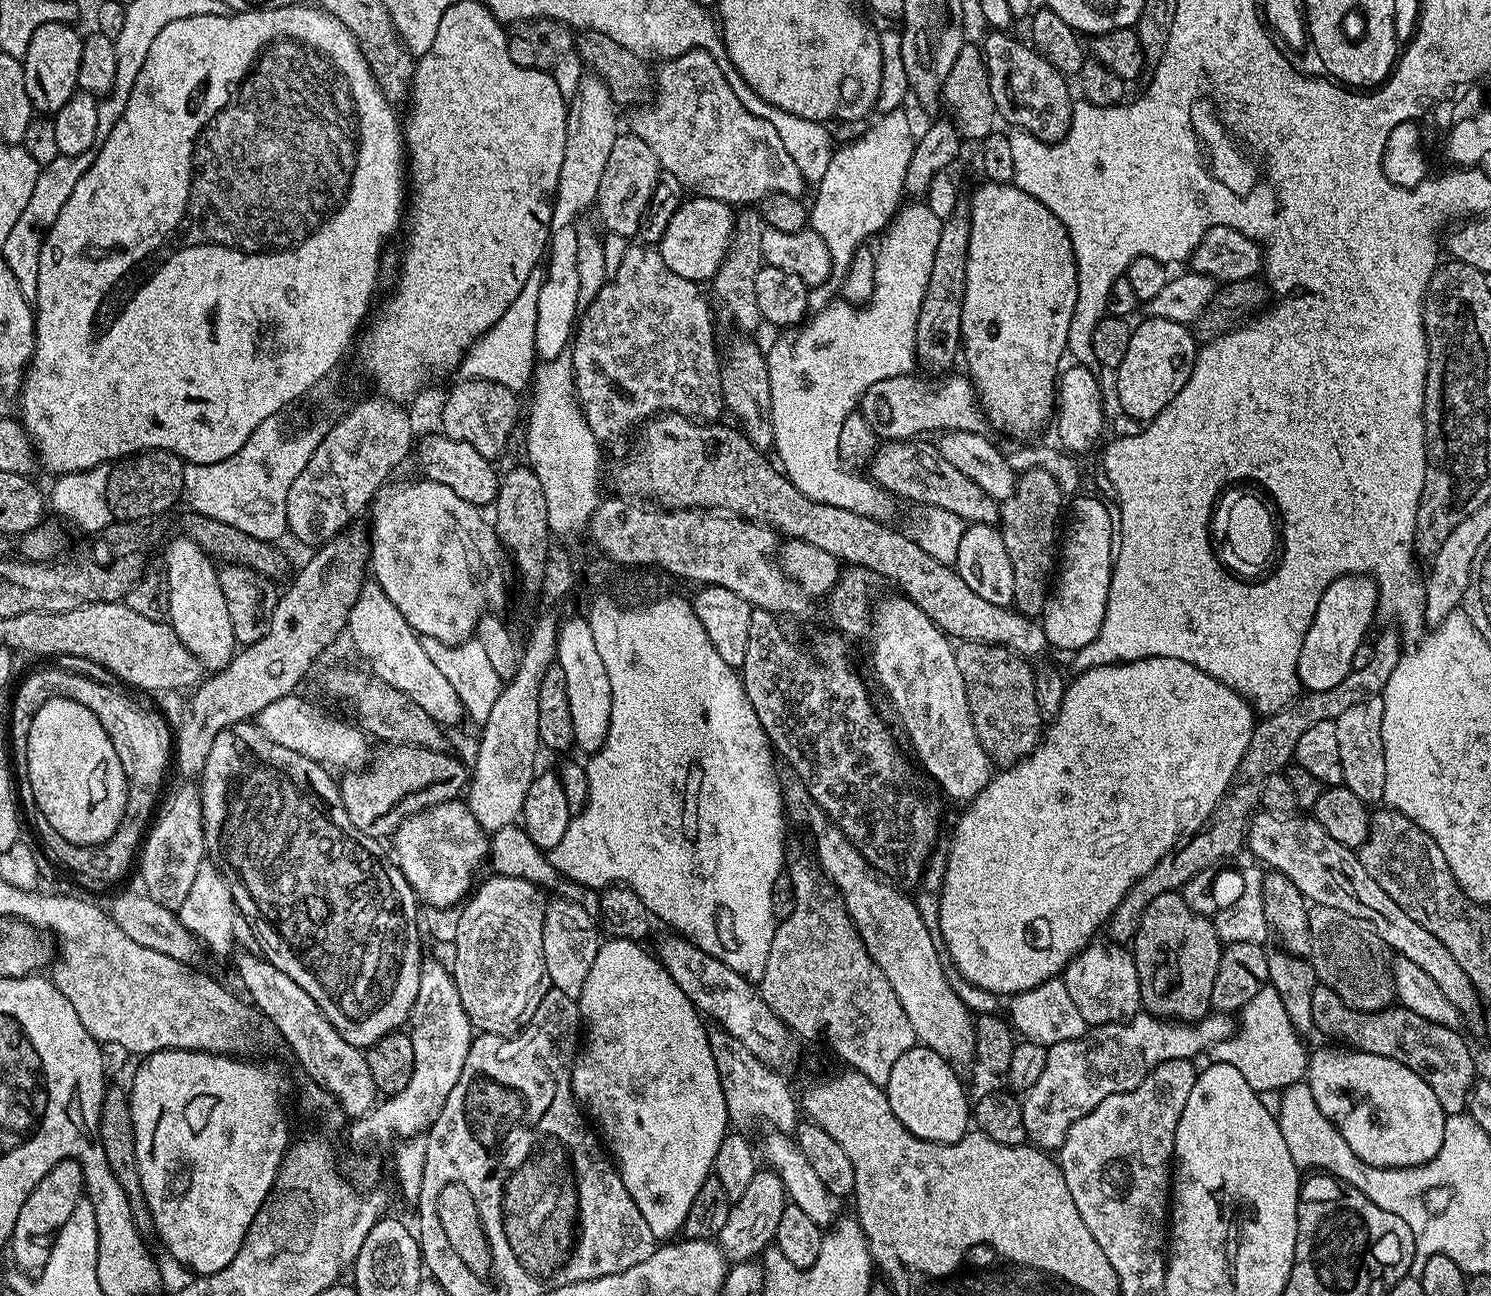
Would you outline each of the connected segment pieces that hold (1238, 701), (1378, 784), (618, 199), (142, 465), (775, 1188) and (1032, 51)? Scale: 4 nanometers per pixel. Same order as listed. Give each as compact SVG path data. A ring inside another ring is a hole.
M1151 656L1145 660L1129 660L1119 664L1103 664L1097 668L1091 668L1085 672L1073 675L1073 677L1073 680L1071 677L1070 683L1065 687L1060 713L1057 714L1055 720L1047 725L1046 731L1043 733L1040 743L1036 745L1035 750L1032 751L1029 756L1018 761L1017 764L1005 767L1003 770L997 771L995 775L993 775L991 782L972 799L967 807L965 807L968 809L961 814L960 821L957 822L956 829L952 832L952 845L949 846L948 852L946 851L944 883L938 893L940 898L939 939L946 949L946 956L950 964L950 959L952 959L953 966L960 971L957 973L974 986L978 986L987 992L993 992L998 998L1011 998L1018 992L1034 990L1034 986L1042 986L1042 982L1057 979L1057 977L1063 973L1064 967L1069 964L1082 949L1087 948L1089 944L1093 943L1095 936L1092 935L1094 935L1099 928L1101 931L1101 929L1107 925L1108 921L1112 919L1113 912L1115 912L1117 906L1124 901L1128 891L1131 890L1131 888L1133 888L1133 886L1138 883L1167 852L1173 851L1181 841L1199 832L1200 829L1207 824L1209 816L1211 816L1212 811L1216 808L1216 803L1224 797L1224 792L1230 786L1230 782L1238 770L1238 762L1242 762L1242 754L1246 754L1246 746L1250 746L1250 734L1257 726L1257 721L1255 719L1252 720L1252 716L1254 717L1254 709L1248 701L1243 700L1230 686L1226 686L1222 682L1210 678L1210 674L1198 670L1198 666L1190 666L1190 662L1182 662L1182 658Z
M1379 695L1366 702L1358 702L1358 706L1350 706L1346 714L1335 720L1338 730L1338 755L1342 758L1343 783L1369 806L1379 805L1386 790L1386 754L1382 750L1383 713L1384 698Z
M631 134L617 135L614 146L610 149L610 158L606 162L606 170L602 170L602 182L598 182L598 194L596 195L595 211L600 211L600 220L616 236L635 237L640 231L642 214L654 194L654 186L661 174L658 158L654 158L654 150L642 142L642 138Z
M151 448L149 452L137 452L135 456L125 456L112 468L106 486L113 517L120 522L148 522L160 518L156 516L181 503L185 467L185 461L173 452L157 448Z
M758 1170L742 1198L734 1201L726 1226L722 1226L718 1237L724 1259L732 1264L742 1264L745 1260L759 1257L764 1249L775 1241L778 1221L782 1219L782 1210L786 1203L784 1183L774 1170Z
M992 30L987 33L989 36L982 40L982 51L986 70L990 78L990 94L994 98L994 106L1001 121L1013 124L1013 129L1021 132L1028 132L1034 138L1045 140L1047 144L1054 144L1061 140L1068 132L1068 128L1074 119L1074 107L1072 108L1072 92L1068 89L1069 81L1046 58L1042 58L1036 53L1036 49L1024 44L1014 37L1008 36L1007 31Z

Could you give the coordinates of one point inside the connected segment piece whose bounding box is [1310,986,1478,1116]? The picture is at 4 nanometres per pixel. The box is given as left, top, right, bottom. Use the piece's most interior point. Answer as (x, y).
(1439, 1056)

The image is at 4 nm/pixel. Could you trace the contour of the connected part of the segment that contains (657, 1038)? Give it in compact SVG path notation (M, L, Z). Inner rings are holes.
M615 938L605 939L601 943L598 954L594 958L594 966L590 966L590 974L586 974L586 986L582 986L582 994L578 998L586 1039L572 1069L572 1089L577 1101L586 1109L591 1123L598 1129L630 1198L634 1198L638 1210L642 1210L642 1218L646 1218L646 1226L650 1226L656 1241L668 1242L683 1229L686 1214L690 1214L690 1206L694 1203L694 1197L702 1187L702 1182L706 1182L709 1176L713 1175L712 1163L718 1154L718 1146L722 1146L722 1138L729 1131L730 1117L726 1098L722 1094L722 1082L718 1078L718 1066L714 1066L714 1054L710 1054L709 1029L704 1028L705 1021L657 957L651 951L648 953L644 946L643 943L635 940Z

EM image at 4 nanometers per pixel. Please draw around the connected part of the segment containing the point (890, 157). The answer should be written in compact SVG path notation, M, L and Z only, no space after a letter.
M903 109L883 113L876 124L872 125L860 138L833 151L825 177L816 185L816 198L809 209L809 227L826 245L830 253L831 274L828 276L828 298L837 299L845 284L846 273L853 261L853 254L870 236L881 233L899 209L901 196L905 193L905 178L912 158L916 134Z

